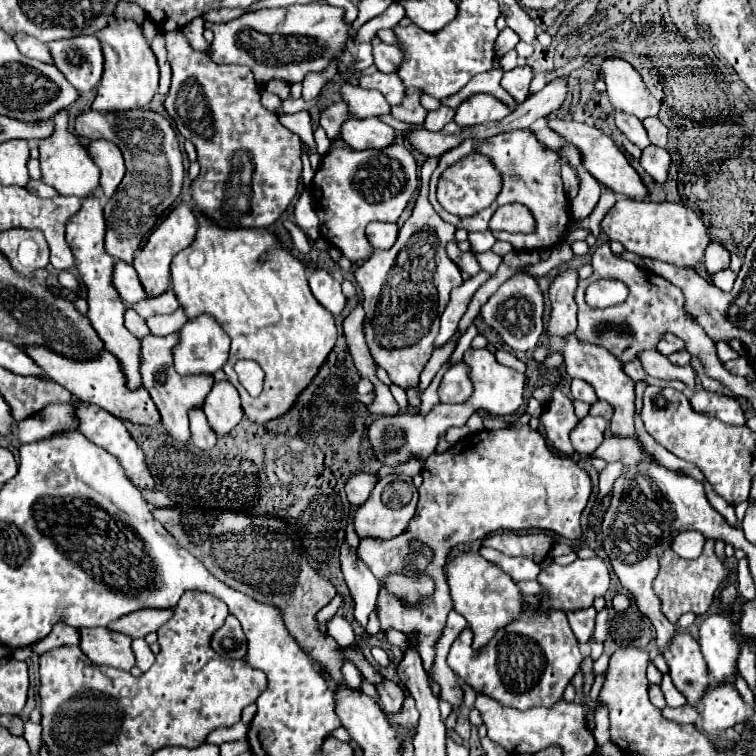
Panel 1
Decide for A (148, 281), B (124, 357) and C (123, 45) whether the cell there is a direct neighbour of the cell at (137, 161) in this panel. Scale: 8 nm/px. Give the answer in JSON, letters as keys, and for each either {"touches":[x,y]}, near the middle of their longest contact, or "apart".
{"A":{"touches":[145,240]},"B":{"touches":[105,231]},"C":{"touches":[117,112]}}

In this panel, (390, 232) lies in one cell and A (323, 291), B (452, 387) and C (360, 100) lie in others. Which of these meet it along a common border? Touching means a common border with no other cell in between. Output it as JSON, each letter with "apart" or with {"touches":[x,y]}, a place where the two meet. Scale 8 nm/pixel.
{"A":"apart","B":"apart","C":"apart"}

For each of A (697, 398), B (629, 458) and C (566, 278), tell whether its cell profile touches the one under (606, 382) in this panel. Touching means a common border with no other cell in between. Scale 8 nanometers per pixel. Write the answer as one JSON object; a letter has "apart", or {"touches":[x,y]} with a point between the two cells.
{"A":"apart","B":{"touches":[623,436]},"C":{"touches":[561,337]}}

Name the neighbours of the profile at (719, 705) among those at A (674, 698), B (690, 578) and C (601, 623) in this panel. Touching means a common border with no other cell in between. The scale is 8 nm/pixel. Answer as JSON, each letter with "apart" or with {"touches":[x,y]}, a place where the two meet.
{"A":"apart","B":"apart","C":"apart"}

